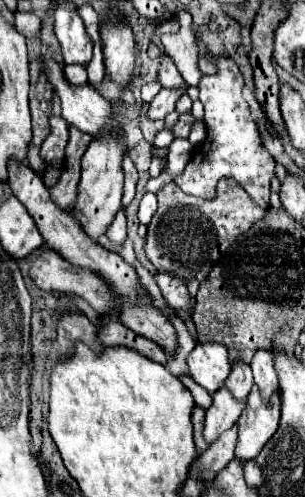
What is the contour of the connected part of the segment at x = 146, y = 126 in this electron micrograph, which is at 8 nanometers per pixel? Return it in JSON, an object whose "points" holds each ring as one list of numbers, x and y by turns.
{"points":[[141,103,141,113,139,113,139,127,141,127,141,133,143,137,151,143,155,133,161,131,165,127,165,121,149,121,149,117,145,117,145,109,149,107,149,103]]}

